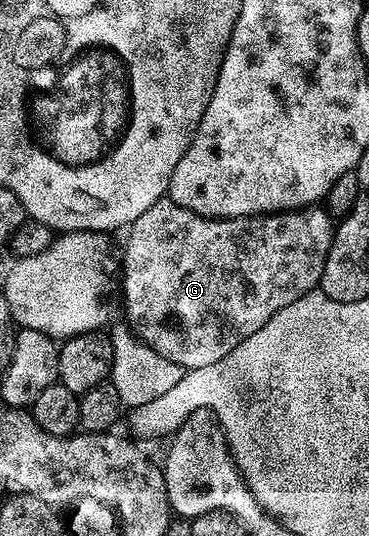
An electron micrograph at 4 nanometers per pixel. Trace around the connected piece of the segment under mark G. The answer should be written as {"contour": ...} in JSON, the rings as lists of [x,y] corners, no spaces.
{"contour":[[[168,196],[161,198],[156,200],[156,204],[152,204],[152,208],[148,208],[148,212],[144,212],[144,216],[137,218],[128,227],[130,239],[126,242],[124,275],[120,280],[120,288],[124,293],[124,310],[130,313],[129,321],[137,328],[142,340],[149,343],[162,356],[168,356],[168,360],[180,364],[183,371],[208,368],[208,364],[224,360],[224,356],[228,356],[228,352],[232,352],[232,348],[236,348],[240,340],[248,340],[252,332],[264,328],[264,324],[268,324],[268,320],[272,320],[272,316],[276,316],[280,308],[288,308],[292,300],[300,300],[300,296],[304,296],[321,283],[335,229],[336,222],[331,211],[318,204],[303,206],[301,209],[284,210],[278,214],[257,214],[251,218],[205,218],[188,208],[180,208],[180,204],[176,204]]]}

